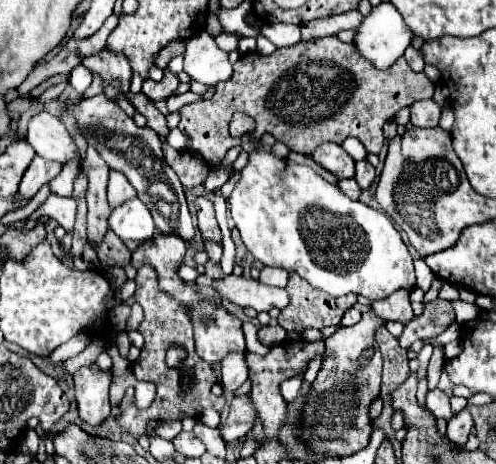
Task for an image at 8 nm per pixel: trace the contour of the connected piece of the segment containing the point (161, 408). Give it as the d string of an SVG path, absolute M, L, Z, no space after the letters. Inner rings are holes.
M148 264L138 268L136 284L138 284L138 288L136 288L134 298L144 308L144 322L138 328L138 332L144 336L144 348L142 348L138 360L132 364L132 372L138 380L152 380L158 388L158 394L156 394L156 400L152 402L152 406L148 410L140 412L132 404L134 388L128 388L120 402L122 414L116 416L118 426L122 430L130 432L134 438L138 438L146 432L146 426L150 420L162 422L162 420L200 418L200 414L206 408L214 408L216 412L222 412L226 398L214 396L210 390L212 384L216 382L216 374L214 374L212 366L208 362L200 360L200 356L194 350L194 336L192 336L194 330L192 330L192 320L190 320L190 308L158 286L158 274ZM172 346L180 346L186 350L186 358L176 368L168 368L168 364L166 364L166 352Z

